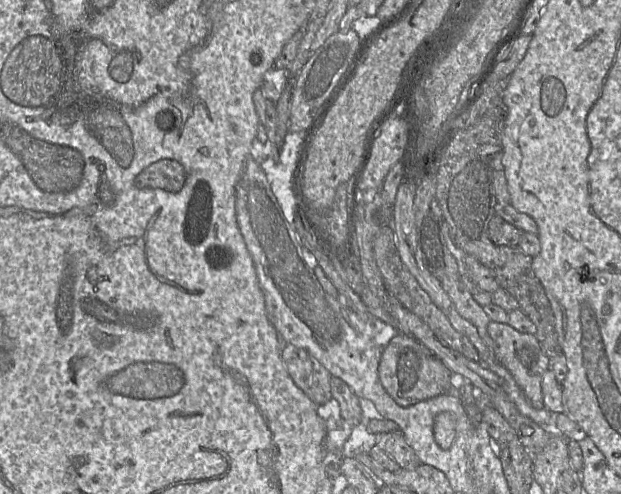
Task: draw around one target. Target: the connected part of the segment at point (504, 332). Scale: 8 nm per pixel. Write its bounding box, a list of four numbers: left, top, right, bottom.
[487,321,551,409]

